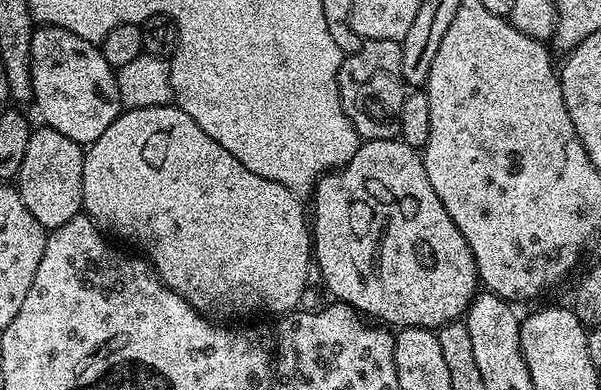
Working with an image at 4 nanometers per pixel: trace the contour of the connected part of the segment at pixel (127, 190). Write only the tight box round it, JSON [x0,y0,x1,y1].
[81,104,315,320]

